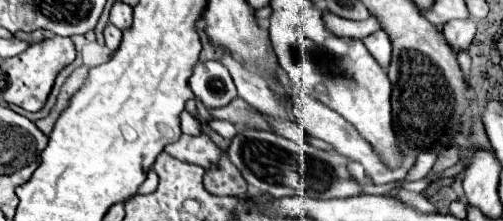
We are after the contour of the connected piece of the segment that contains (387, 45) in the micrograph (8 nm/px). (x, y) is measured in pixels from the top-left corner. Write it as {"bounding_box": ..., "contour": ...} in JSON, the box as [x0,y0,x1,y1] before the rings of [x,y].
{"bounding_box":[363,31,391,67],"contour":[[[377,31],[369,37],[365,37],[363,43],[381,67],[389,65],[389,61],[391,61],[391,41],[389,41],[389,35],[385,31]]]}

